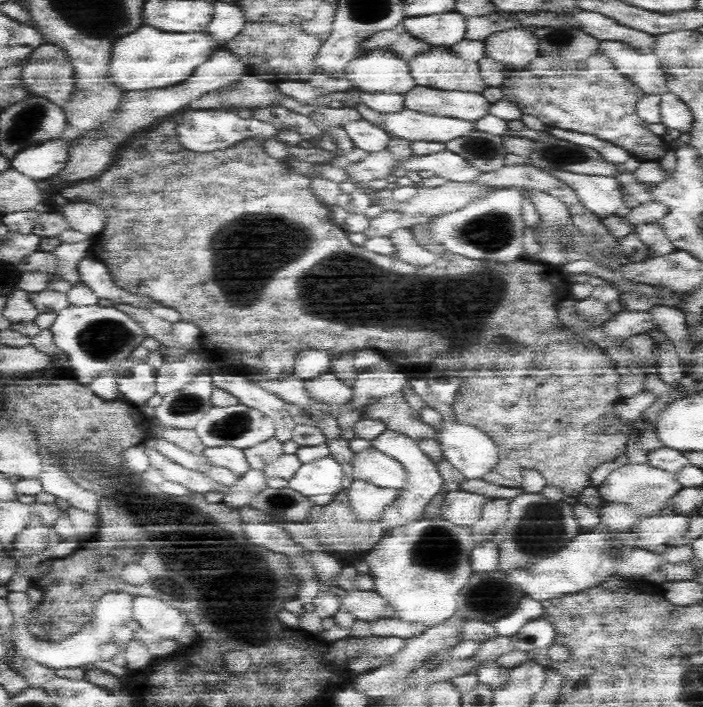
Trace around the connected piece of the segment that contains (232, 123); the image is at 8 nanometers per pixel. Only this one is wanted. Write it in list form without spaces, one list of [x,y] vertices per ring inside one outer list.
[[[190,110],[182,114],[182,120],[178,122],[178,136],[180,142],[192,150],[192,152],[210,152],[210,150],[220,150],[228,148],[236,142],[246,142],[246,140],[270,140],[276,138],[276,128],[268,122],[262,122],[258,118],[240,118],[234,112],[226,110]]]

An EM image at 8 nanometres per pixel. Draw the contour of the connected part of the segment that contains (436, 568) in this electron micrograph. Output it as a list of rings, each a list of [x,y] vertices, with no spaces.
[[[430,514],[424,520],[386,532],[382,540],[364,554],[364,560],[376,584],[374,592],[382,594],[396,608],[398,618],[414,624],[422,622],[432,628],[458,612],[460,592],[474,576],[470,562],[474,548],[472,528],[456,526],[438,514]]]

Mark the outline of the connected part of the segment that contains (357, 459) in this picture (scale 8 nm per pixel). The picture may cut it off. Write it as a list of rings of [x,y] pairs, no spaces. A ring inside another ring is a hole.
[[[376,448],[354,454],[352,468],[354,468],[354,480],[362,480],[366,484],[380,488],[402,490],[410,480],[408,468],[400,460]]]

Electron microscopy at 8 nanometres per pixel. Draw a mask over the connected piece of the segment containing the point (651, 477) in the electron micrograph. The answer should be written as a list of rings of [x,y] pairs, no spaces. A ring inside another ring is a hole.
[[[628,464],[628,466],[622,466],[618,470],[614,470],[606,482],[598,488],[600,496],[604,498],[604,504],[610,504],[610,502],[622,502],[622,504],[628,504],[632,506],[634,510],[638,510],[640,514],[646,512],[646,514],[658,514],[658,510],[662,510],[666,506],[666,502],[680,492],[680,486],[678,484],[678,476],[672,474],[672,472],[666,472],[662,468],[654,468],[650,464]]]

